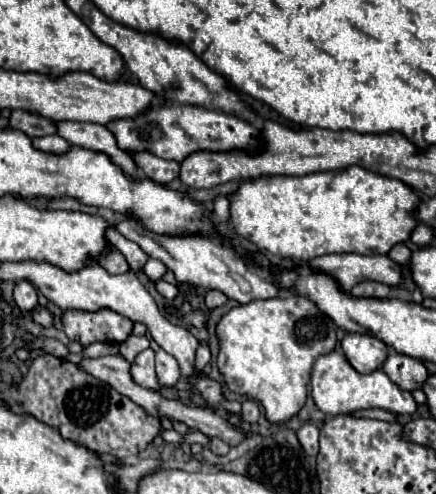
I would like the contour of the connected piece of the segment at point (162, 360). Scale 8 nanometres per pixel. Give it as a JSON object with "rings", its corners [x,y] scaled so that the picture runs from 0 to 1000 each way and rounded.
{"rings":[[[360,717],[360,765],[369,781],[401,781],[411,769],[411,741],[397,721]]]}

